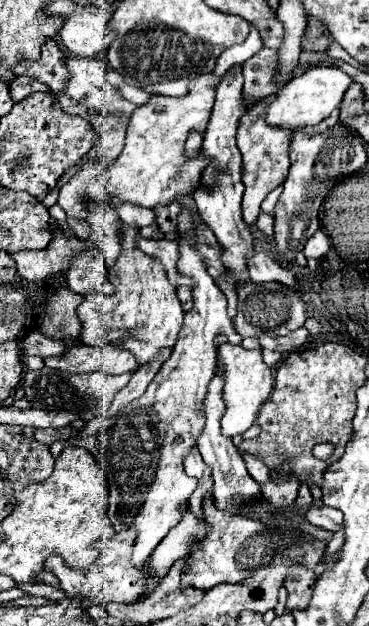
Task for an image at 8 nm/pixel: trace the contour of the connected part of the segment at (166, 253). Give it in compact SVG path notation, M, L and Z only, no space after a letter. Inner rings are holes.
M139 238L137 242L141 246L141 250L157 260L161 260L161 264L167 270L169 280L175 286L191 286L193 280L189 276L181 276L177 270L177 260L179 260L179 244L177 240L147 240L147 238Z

